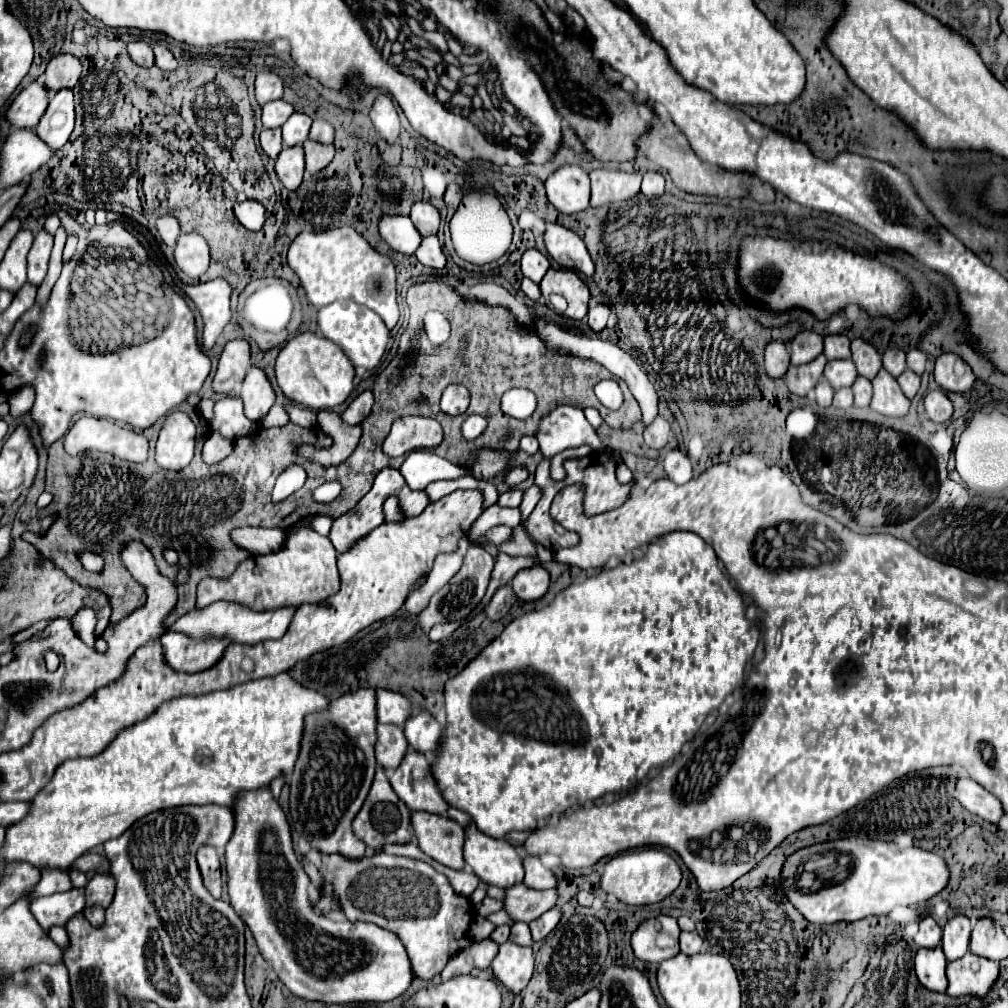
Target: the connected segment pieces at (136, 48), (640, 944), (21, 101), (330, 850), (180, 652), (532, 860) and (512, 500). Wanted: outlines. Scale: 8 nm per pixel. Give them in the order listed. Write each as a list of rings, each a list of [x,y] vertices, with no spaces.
[[[143,40],[129,42],[129,54],[131,54],[133,62],[139,66],[145,66],[145,68],[153,66],[153,48],[147,42],[143,42]]]
[[[657,916],[639,924],[631,936],[633,952],[645,962],[663,962],[679,954],[679,924],[673,916]]]
[[[37,80],[17,94],[17,98],[7,108],[5,118],[11,126],[35,128],[39,124],[43,112],[47,110],[47,102],[49,102],[47,100],[47,90]]]
[[[359,688],[357,692],[343,694],[343,698],[331,700],[329,710],[311,712],[305,716],[305,730],[303,730],[303,742],[299,748],[299,758],[295,762],[295,770],[289,778],[289,812],[293,818],[295,830],[305,836],[311,844],[311,848],[319,850],[321,854],[343,854],[345,858],[359,860],[365,856],[367,844],[359,838],[355,838],[351,830],[351,822],[355,814],[361,810],[367,792],[373,782],[375,774],[375,690],[373,688]]]
[[[167,630],[167,634],[161,636],[161,644],[173,670],[193,674],[215,666],[215,662],[219,662],[219,658],[225,654],[227,646],[233,642],[231,638],[191,638],[183,632]]]
[[[525,856],[525,886],[535,890],[547,890],[557,886],[555,874],[543,866],[543,862],[537,856]]]
[[[511,488],[511,490],[507,490],[505,494],[499,496],[497,504],[502,507],[517,508],[519,507],[519,502],[521,502],[521,496],[523,496],[521,490]]]

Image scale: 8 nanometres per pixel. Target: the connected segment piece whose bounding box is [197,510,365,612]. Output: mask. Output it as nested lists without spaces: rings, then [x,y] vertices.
[[[349,510],[347,514],[333,520],[333,526],[329,532],[331,540],[329,538],[325,540],[325,536],[319,536],[307,526],[301,526],[289,534],[289,540],[283,544],[281,550],[243,560],[227,580],[203,578],[197,592],[197,608],[201,610],[213,602],[225,600],[225,602],[235,602],[245,608],[251,608],[255,612],[263,612],[279,606],[301,606],[305,602],[325,600],[327,596],[335,594],[341,586],[337,564],[335,564],[337,552],[339,554],[347,552],[357,540],[365,536],[363,520],[351,520],[351,516],[355,516],[355,510]]]

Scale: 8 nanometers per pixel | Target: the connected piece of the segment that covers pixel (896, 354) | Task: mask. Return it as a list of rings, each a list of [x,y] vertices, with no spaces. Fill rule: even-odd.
[[[889,348],[885,354],[883,354],[883,368],[887,372],[891,372],[895,378],[905,370],[905,350],[901,348]]]

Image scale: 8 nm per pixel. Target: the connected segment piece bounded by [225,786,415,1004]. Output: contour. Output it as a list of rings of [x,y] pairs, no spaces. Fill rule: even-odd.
[[[263,786],[263,790],[239,794],[239,802],[235,802],[231,810],[235,814],[235,830],[225,846],[231,906],[251,928],[263,958],[273,964],[273,970],[277,972],[281,982],[293,994],[305,1000],[319,1000],[327,1004],[387,1002],[403,996],[409,990],[415,974],[411,970],[407,950],[395,934],[371,922],[333,922],[331,918],[313,910],[309,898],[309,876],[305,874],[301,862],[293,852],[289,822],[279,802],[273,798],[271,788]]]

